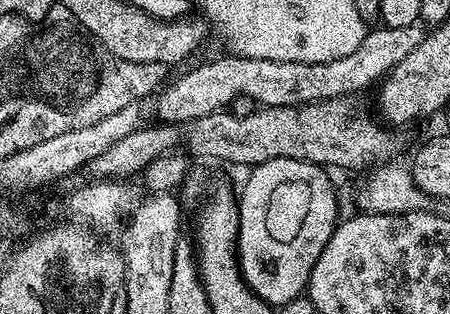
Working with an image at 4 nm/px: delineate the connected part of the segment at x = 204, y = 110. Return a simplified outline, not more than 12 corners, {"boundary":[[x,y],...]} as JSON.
{"boundary":[[376,27],[324,63],[234,53],[172,78],[158,118],[189,125],[242,95],[302,107],[378,84],[425,34]]}

